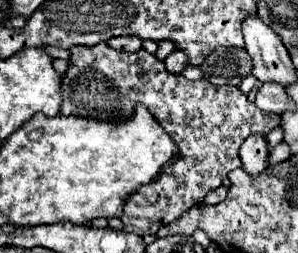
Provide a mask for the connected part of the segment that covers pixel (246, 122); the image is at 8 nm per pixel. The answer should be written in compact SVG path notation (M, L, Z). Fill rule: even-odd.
M102 43L102 45L78 47L70 51L72 51L70 69L62 77L62 99L64 99L60 109L62 115L78 115L78 117L88 117L98 121L122 121L132 117L132 109L136 107L136 103L144 103L180 149L180 155L176 155L174 161L170 161L168 173L164 173L164 177L156 179L154 183L142 185L128 199L124 213L120 217L126 233L156 235L162 225L172 223L186 209L190 209L196 203L202 203L206 193L218 189L226 179L226 175L232 169L238 169L242 165L238 157L238 149L242 141L250 137L250 133L268 135L276 125L280 125L280 117L276 113L260 111L254 103L250 103L250 99L238 87L224 85L224 91L218 91L216 85L212 85L210 81L188 81L182 75L174 77L172 73L166 73L164 63L158 61L156 55L150 55L144 49L140 49L138 53L122 53Z

